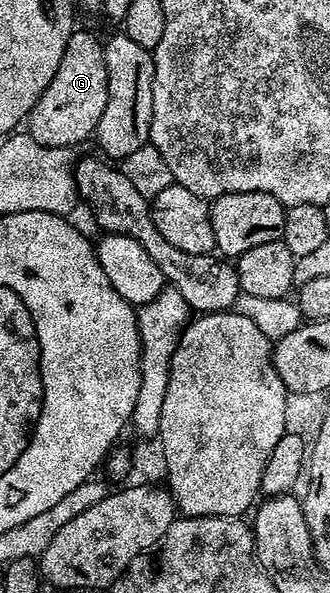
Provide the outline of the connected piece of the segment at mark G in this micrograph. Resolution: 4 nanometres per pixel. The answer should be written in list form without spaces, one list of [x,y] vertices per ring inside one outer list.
[[[75,29],[74,35],[68,40],[68,48],[64,48],[60,68],[56,68],[56,76],[52,76],[52,84],[44,88],[40,100],[36,100],[28,115],[28,133],[32,140],[36,140],[36,144],[78,148],[89,134],[91,137],[97,131],[100,116],[104,116],[104,104],[108,104],[108,68],[104,64],[102,48],[103,43],[97,42],[88,31]]]

